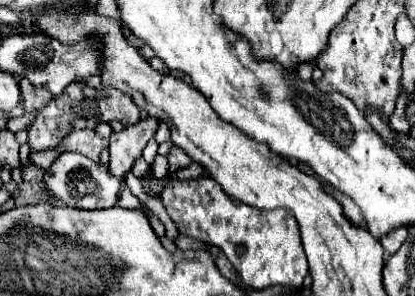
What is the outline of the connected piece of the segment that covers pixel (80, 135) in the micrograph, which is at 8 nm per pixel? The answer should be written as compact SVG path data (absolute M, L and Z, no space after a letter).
M81 129L81 131L73 131L73 135L67 135L65 139L61 139L61 143L57 143L57 151L77 151L81 155L87 155L91 161L99 163L99 155L103 149L109 147L109 139L99 137L95 133L95 129Z

